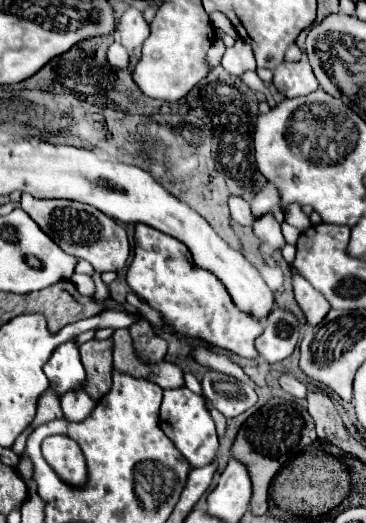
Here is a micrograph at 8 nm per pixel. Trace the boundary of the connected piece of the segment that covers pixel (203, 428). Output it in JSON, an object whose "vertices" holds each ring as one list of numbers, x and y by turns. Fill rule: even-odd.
{"vertices":[[186,386,176,390,164,390,162,406,160,406,160,428,174,442,180,454,188,460,188,464,204,466,216,458,218,452,218,436,214,430,214,422,206,410,206,402,202,396,190,392]]}

